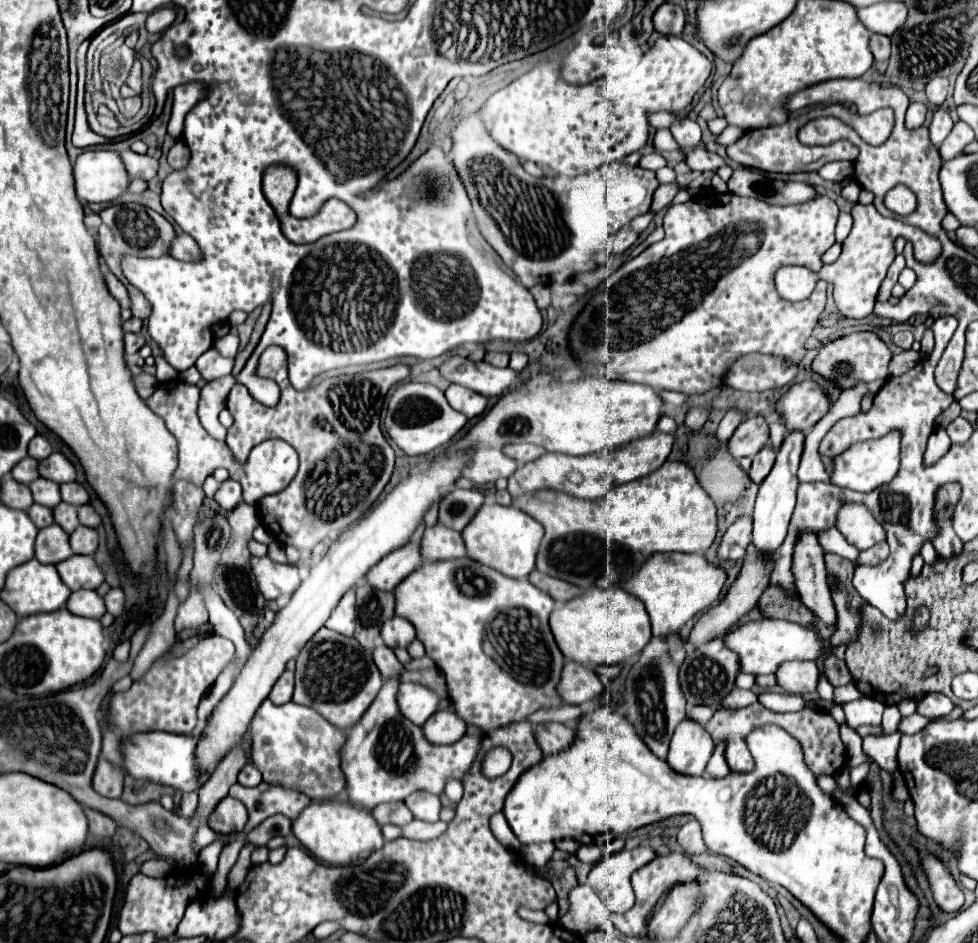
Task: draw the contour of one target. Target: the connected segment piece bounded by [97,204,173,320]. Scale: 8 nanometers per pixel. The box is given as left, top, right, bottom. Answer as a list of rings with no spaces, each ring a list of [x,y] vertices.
[[[143,204],[109,206],[109,208],[101,210],[99,216],[103,220],[103,224],[99,226],[99,234],[97,234],[99,254],[103,256],[103,260],[109,266],[109,270],[125,284],[125,288],[129,292],[133,316],[145,320],[149,316],[149,312],[151,312],[149,302],[145,300],[145,296],[135,286],[131,286],[125,280],[119,262],[121,262],[123,254],[135,254],[135,256],[163,256],[163,254],[169,254],[169,240],[173,240],[173,224],[167,222],[167,218],[163,218],[159,212],[155,212],[155,210],[151,210],[149,206],[143,206]]]

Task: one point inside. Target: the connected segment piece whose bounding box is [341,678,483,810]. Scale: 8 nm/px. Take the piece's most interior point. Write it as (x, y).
(386, 758)

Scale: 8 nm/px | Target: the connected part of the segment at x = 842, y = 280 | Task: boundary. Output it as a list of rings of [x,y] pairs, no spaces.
[[[855,204],[851,210],[851,216],[855,222],[853,222],[851,234],[843,242],[843,252],[841,252],[839,260],[835,264],[825,264],[817,274],[819,274],[819,279],[833,284],[833,298],[843,316],[865,318],[873,312],[879,286],[887,274],[889,264],[893,262],[893,256],[895,256],[893,242],[897,236],[903,236],[905,240],[909,240],[913,245],[915,258],[919,258],[923,262],[939,256],[941,244],[937,244],[937,240],[933,236],[929,236],[917,228],[911,228],[909,224],[903,224],[901,220],[881,216],[873,204],[869,204],[869,206]]]

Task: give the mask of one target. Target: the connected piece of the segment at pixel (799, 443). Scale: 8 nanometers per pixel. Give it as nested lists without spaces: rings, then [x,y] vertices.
[[[791,432],[785,436],[781,450],[777,452],[777,460],[769,476],[761,482],[759,494],[755,500],[755,512],[753,512],[753,546],[761,556],[773,556],[777,548],[785,540],[785,532],[789,526],[789,516],[795,508],[795,490],[799,486],[797,482],[797,460],[801,458],[803,448],[803,432]]]

